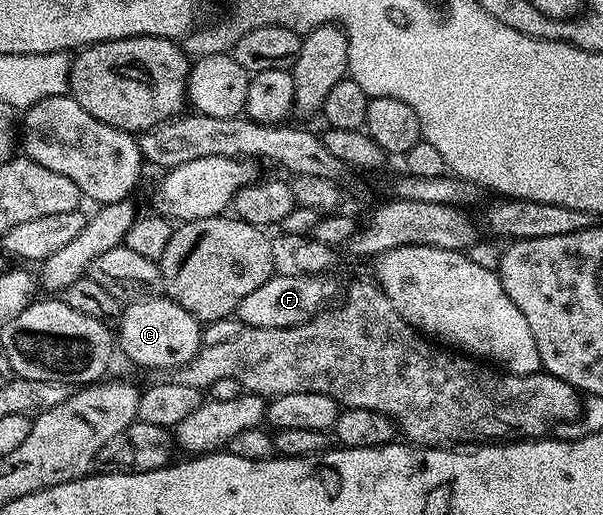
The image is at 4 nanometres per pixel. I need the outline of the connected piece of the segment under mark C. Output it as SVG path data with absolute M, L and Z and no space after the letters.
M165 296L140 298L131 301L122 311L122 320L116 327L116 346L130 362L147 366L150 370L169 372L188 364L202 343L203 327L180 304Z

